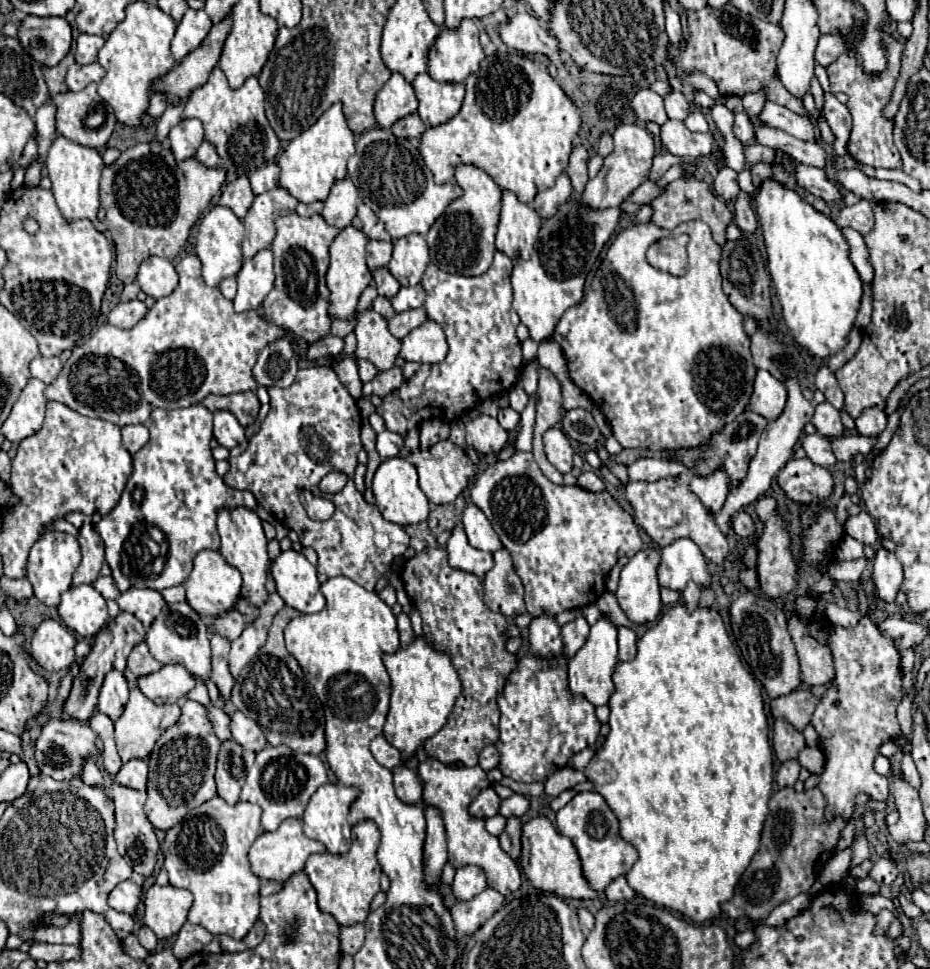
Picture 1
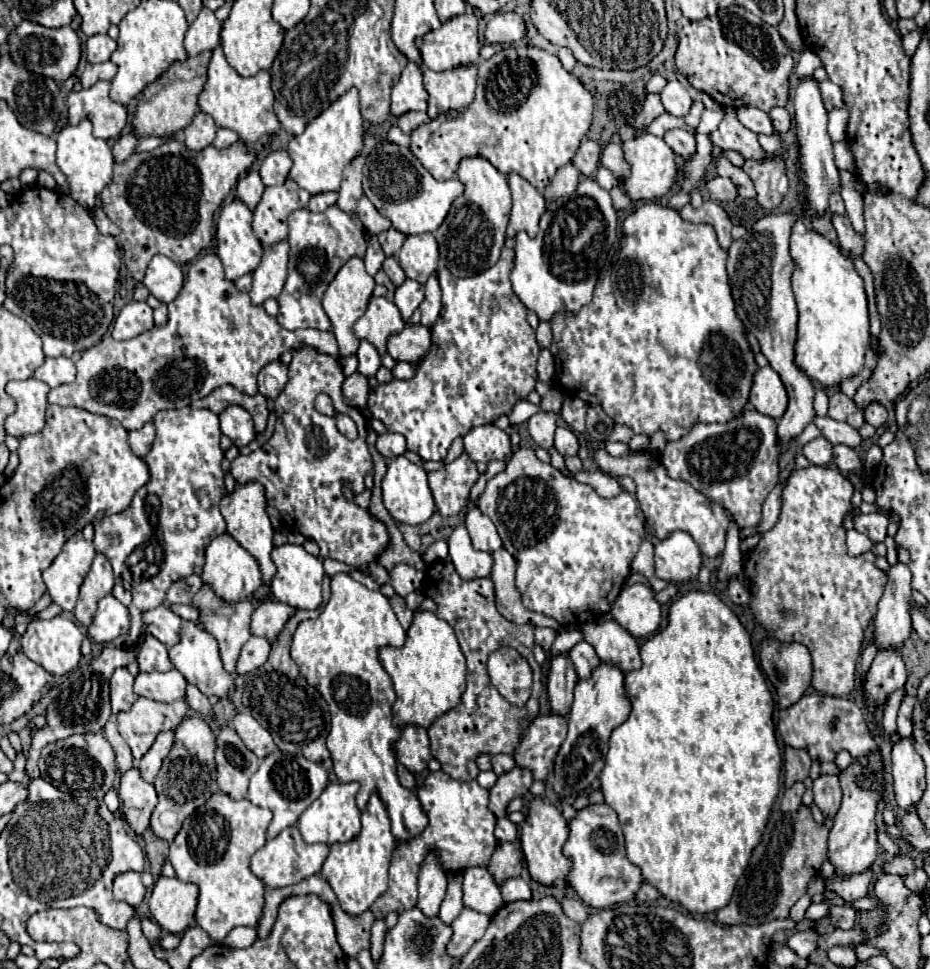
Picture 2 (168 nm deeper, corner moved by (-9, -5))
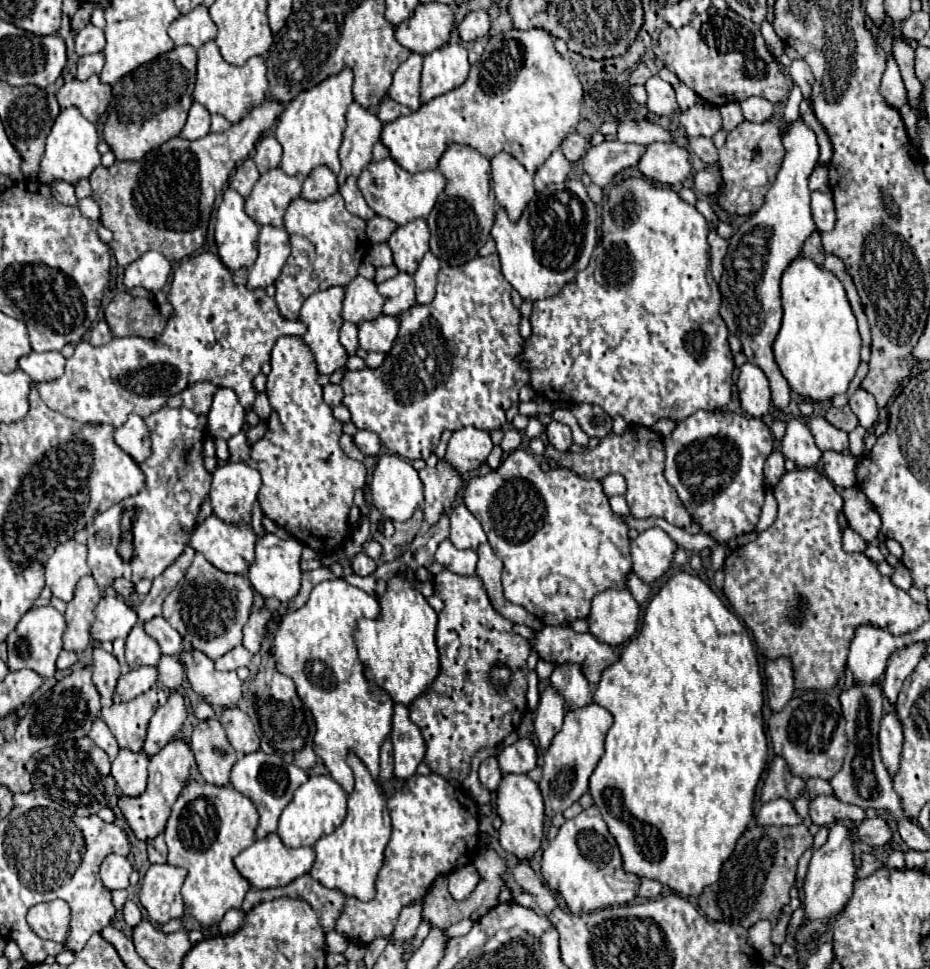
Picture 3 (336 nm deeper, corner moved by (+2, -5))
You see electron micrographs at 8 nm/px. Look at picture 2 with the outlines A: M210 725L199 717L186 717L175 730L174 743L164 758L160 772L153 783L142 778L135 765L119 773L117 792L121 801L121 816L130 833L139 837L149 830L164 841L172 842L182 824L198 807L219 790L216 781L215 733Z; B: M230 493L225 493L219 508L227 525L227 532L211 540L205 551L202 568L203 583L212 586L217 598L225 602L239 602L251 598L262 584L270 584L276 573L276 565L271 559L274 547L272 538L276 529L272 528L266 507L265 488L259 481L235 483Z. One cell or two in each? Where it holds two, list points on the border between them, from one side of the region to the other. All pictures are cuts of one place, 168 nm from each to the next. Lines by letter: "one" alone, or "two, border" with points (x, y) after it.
A: two, border (153, 783), (157, 800), (149, 816), (149, 829)
B: two, border (226, 532), (259, 563), (260, 577), (263, 583)

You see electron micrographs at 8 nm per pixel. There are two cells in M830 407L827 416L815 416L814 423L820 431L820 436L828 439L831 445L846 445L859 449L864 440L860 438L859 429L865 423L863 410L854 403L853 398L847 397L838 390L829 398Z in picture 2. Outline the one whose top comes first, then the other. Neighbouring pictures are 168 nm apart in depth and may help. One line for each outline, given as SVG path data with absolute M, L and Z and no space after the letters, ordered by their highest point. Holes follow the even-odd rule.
M838 390L829 398L830 407L827 416L836 421L848 423L854 429L859 430L865 423L863 410L854 403L853 398L847 397Z
M815 416L811 423L818 427L820 436L828 439L833 446L846 445L846 447L858 450L858 445L864 443L864 440L860 438L859 430L854 429L848 423L831 419L830 416Z

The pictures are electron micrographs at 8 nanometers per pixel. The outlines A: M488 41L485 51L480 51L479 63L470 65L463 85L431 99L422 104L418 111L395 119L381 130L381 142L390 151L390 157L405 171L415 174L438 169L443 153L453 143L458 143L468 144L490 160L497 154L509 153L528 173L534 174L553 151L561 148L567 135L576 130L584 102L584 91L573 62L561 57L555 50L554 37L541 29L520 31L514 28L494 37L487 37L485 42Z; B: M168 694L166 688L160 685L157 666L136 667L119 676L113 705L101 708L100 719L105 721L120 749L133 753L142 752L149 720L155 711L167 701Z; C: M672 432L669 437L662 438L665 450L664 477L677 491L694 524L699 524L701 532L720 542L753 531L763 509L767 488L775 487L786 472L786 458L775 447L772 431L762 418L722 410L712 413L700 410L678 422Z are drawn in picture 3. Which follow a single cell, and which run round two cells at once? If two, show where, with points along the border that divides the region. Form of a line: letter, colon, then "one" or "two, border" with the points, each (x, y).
A: one
B: two, border (159, 685), (155, 685), (129, 700), (114, 701)
C: two, border (775, 447), (763, 464), (763, 482), (767, 487)

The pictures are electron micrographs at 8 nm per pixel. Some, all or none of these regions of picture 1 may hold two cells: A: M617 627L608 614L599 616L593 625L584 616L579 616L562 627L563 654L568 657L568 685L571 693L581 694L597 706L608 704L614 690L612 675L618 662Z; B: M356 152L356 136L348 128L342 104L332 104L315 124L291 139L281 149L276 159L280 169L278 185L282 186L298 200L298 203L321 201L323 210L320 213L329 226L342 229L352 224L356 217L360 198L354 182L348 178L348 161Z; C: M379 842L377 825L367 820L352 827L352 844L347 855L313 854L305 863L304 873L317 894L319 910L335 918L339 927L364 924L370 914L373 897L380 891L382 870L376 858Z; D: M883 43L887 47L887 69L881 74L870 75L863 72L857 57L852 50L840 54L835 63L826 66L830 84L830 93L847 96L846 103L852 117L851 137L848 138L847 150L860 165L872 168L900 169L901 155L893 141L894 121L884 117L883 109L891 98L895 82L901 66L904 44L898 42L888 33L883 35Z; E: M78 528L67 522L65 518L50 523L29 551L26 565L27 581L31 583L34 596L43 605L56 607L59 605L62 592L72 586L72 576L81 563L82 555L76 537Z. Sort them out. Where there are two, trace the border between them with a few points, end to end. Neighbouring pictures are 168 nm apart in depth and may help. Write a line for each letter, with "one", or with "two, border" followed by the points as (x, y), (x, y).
A: two, border (590, 625), (585, 640), (568, 659)
B: two, border (347, 177), (340, 178), (330, 188), (323, 203)
C: one
D: one
E: two, border (47, 528), (66, 531), (76, 536)

